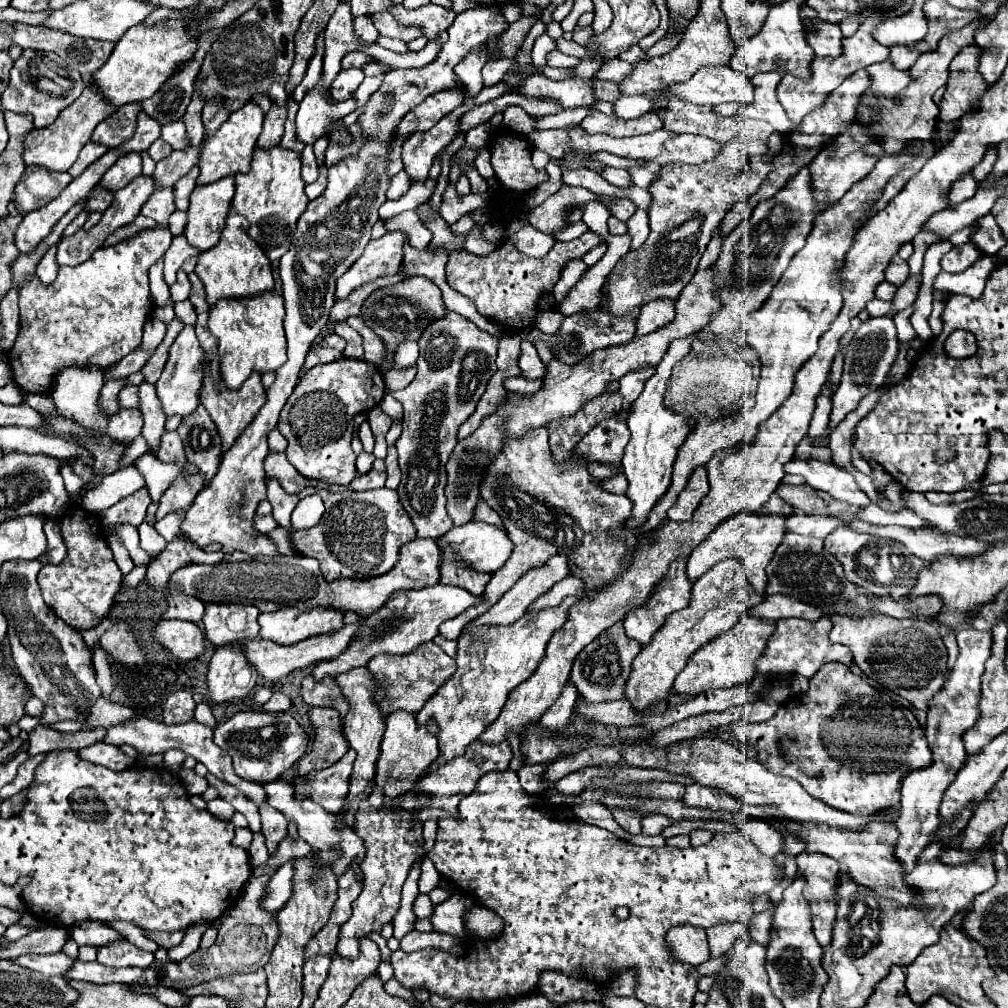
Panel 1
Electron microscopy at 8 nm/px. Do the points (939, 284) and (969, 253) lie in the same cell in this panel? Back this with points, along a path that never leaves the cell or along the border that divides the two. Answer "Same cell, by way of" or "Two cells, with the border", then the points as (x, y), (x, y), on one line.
Two cells, with the border (942, 270), (951, 274), (962, 273), (963, 271), (965, 271), (965, 269), (972, 267), (980, 258), (984, 258), (984, 256)

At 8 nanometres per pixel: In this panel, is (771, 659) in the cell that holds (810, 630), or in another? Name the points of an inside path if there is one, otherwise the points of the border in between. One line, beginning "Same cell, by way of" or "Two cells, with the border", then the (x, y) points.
Same cell, by way of (789, 663)

